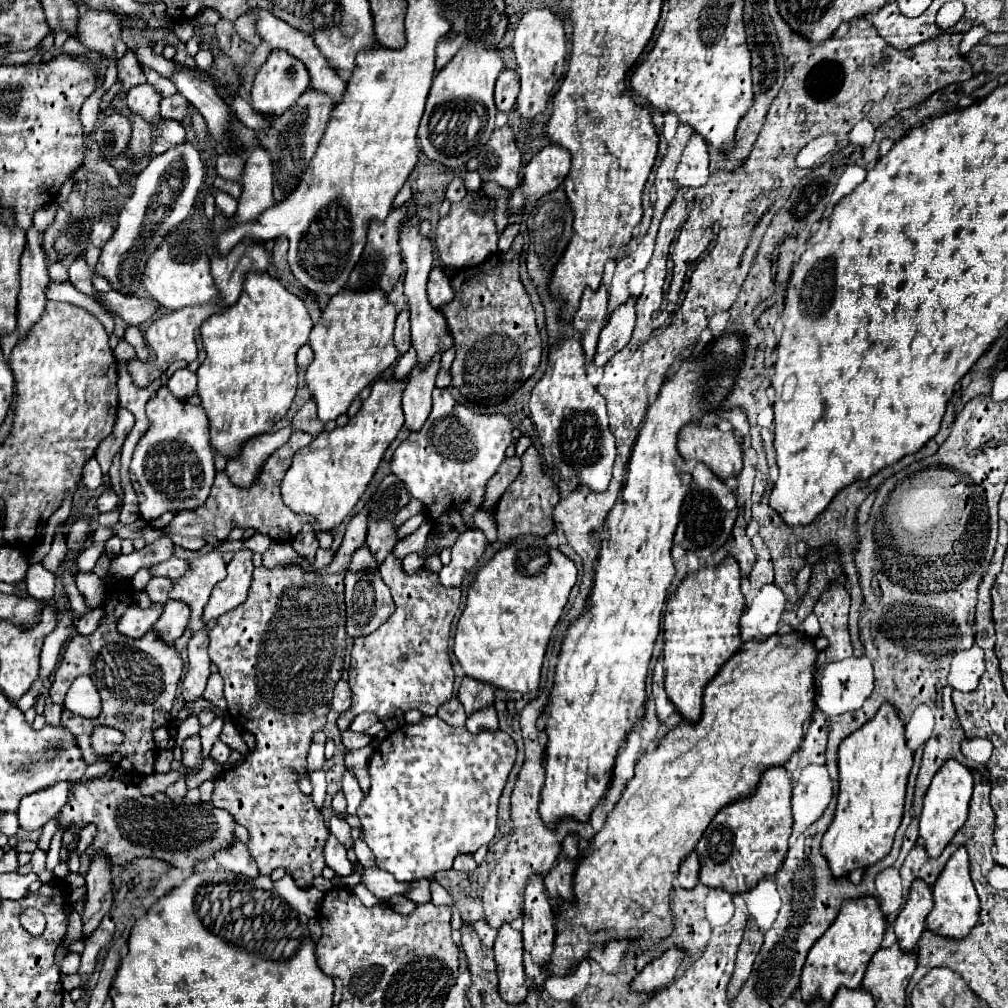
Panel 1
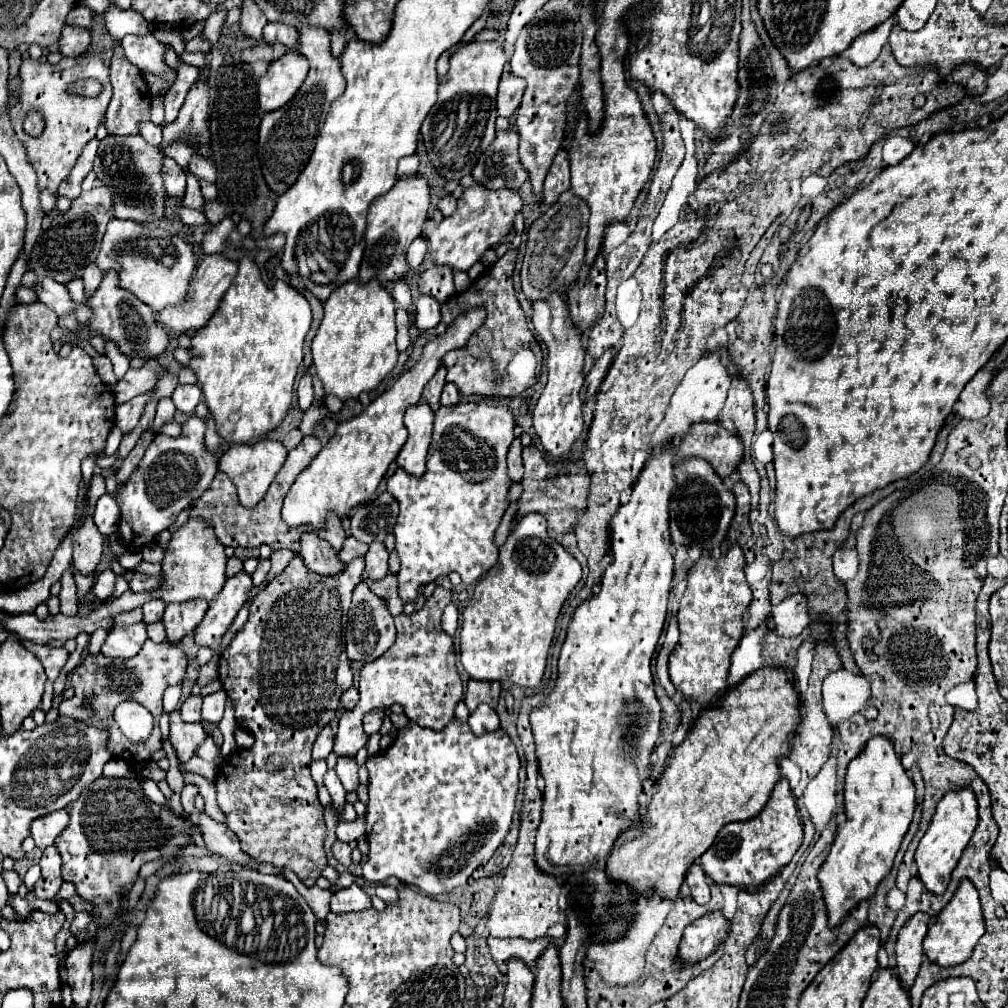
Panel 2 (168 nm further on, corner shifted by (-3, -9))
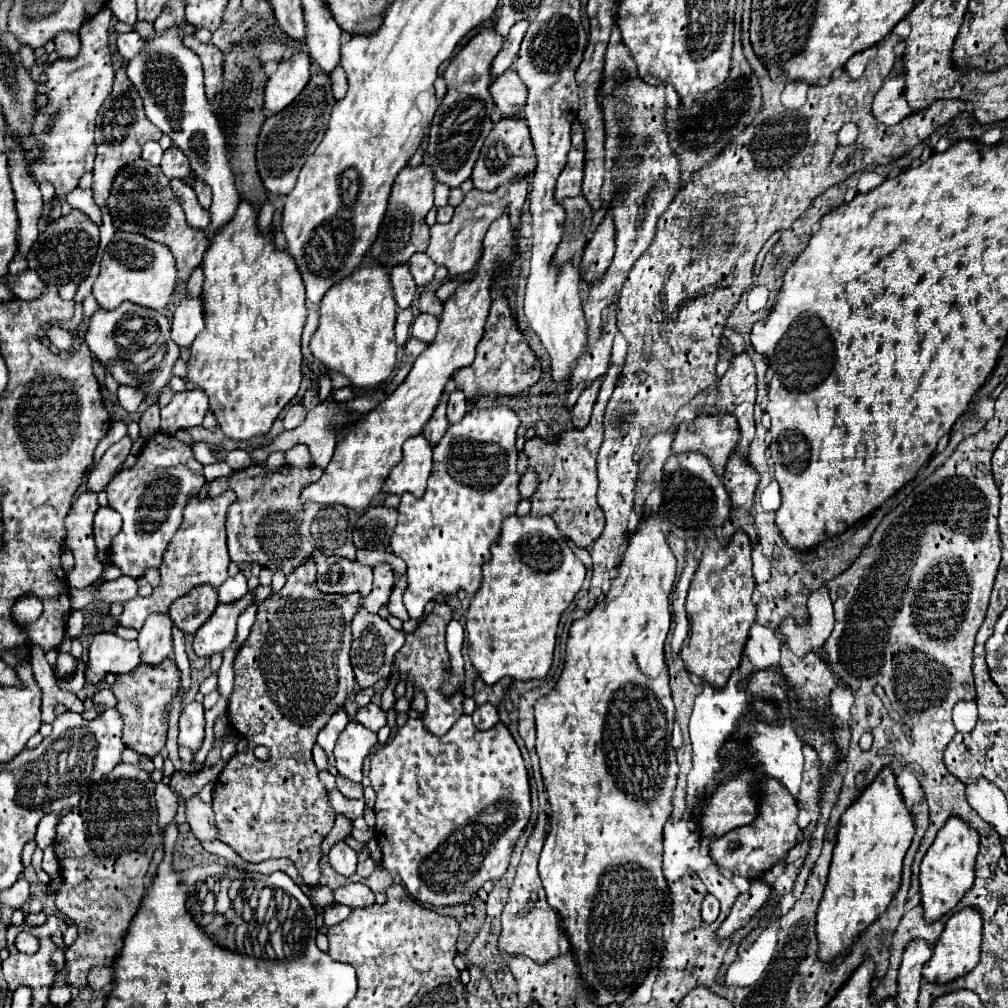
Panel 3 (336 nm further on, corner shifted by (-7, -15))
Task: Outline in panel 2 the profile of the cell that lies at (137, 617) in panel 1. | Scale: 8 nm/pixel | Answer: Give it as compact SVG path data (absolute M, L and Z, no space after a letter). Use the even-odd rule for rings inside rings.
M144 622L124 626L124 628L112 628L102 646L102 652L112 658L132 658L140 652L146 638L148 636L146 636Z

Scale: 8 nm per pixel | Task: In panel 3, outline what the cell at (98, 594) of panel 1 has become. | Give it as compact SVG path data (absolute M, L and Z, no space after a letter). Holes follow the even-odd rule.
M82 492L66 516L66 546L75 559L74 570L68 574L70 588L85 588L100 578L102 564L96 560L92 536L92 520L98 510L96 494Z

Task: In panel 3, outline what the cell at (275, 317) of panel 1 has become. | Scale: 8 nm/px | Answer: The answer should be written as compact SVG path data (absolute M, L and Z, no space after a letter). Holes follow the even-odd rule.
M240 200L238 204L238 210L236 214L232 216L232 220L228 224L224 224L224 228L220 228L206 252L204 252L204 258L202 258L202 268L204 268L204 284L202 284L202 302L204 302L204 320L206 320L206 328L204 332L200 332L200 336L194 340L192 348L190 348L190 360L188 360L188 378L200 386L208 398L210 398L210 410L214 412L214 416L218 418L218 424L222 428L222 432L232 438L232 440L248 440L252 436L258 436L258 434L266 434L272 426L272 422L276 420L276 416L280 414L280 410L296 396L298 388L300 388L300 382L302 382L302 352L300 352L300 336L302 336L302 330L304 330L304 324L306 324L306 294L304 294L304 282L302 282L302 276L300 276L300 270L294 262L294 258L286 252L286 250L276 250L274 246L274 238L272 234L264 234L258 230L258 210L254 208L252 202L248 200Z

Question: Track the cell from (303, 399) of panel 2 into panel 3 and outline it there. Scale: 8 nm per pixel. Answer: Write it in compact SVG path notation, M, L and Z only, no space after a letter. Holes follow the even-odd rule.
M298 402L296 406L290 406L290 410L288 410L286 416L284 416L284 428L286 428L286 430L296 428L300 422L304 422L304 416L306 416L306 410L302 408L300 402Z

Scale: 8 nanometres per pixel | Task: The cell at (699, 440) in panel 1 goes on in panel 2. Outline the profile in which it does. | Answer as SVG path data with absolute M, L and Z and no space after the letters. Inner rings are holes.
M700 422L680 438L678 456L704 458L720 478L728 478L738 470L744 458L744 446L720 422Z

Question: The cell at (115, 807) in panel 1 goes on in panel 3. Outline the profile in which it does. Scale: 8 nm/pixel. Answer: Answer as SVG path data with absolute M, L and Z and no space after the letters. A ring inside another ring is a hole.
M120 762L108 776L104 776L104 780L92 784L80 798L80 804L66 812L58 822L54 852L60 862L62 886L56 890L56 908L66 914L78 928L76 942L66 950L66 982L74 988L82 990L88 986L86 974L90 968L112 966L118 952L116 944L128 930L140 902L152 852L164 840L164 832L158 828L154 788L156 782L152 782L150 772Z

